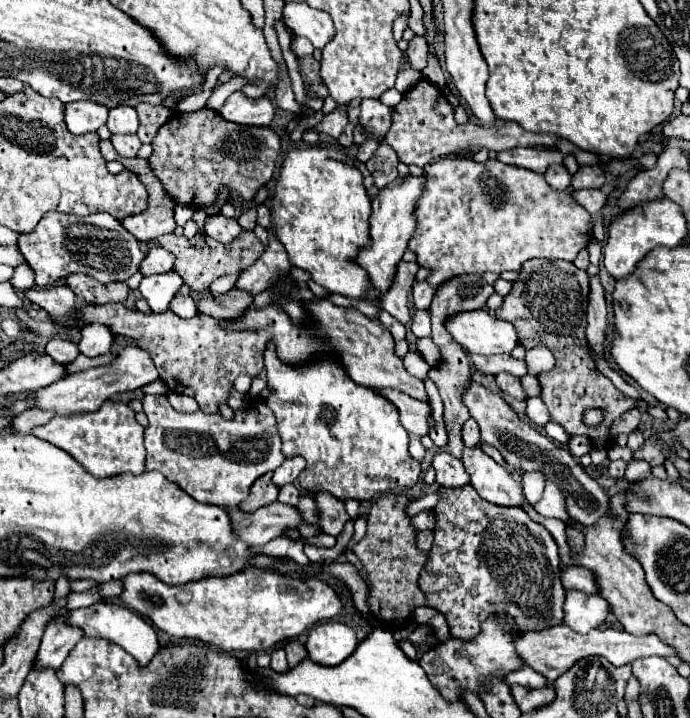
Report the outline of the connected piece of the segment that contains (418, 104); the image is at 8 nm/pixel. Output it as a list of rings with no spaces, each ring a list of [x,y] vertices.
[[[422,78],[416,86],[412,86],[402,102],[392,110],[392,126],[386,134],[386,142],[396,150],[400,162],[404,164],[416,164],[424,168],[426,164],[466,150],[466,148],[488,148],[492,152],[512,150],[518,146],[554,146],[558,142],[558,136],[554,134],[528,134],[518,122],[508,120],[496,120],[488,126],[476,126],[476,124],[458,124],[454,120],[454,110],[450,104],[444,104],[444,94],[438,86],[432,86],[426,78]]]

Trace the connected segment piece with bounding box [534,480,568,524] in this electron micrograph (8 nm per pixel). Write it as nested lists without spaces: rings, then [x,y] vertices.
[[[546,480],[544,496],[538,504],[534,504],[534,510],[542,516],[548,516],[548,518],[560,518],[564,524],[568,522],[568,514],[566,514],[566,508],[564,508],[564,496],[558,490],[558,486],[552,484],[550,480]]]

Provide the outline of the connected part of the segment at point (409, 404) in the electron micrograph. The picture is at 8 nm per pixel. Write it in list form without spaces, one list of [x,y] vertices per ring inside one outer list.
[[[380,390],[382,396],[386,396],[400,412],[400,422],[408,430],[410,436],[424,436],[430,432],[428,420],[432,416],[432,408],[426,402],[420,402],[412,396],[406,396],[398,390]]]

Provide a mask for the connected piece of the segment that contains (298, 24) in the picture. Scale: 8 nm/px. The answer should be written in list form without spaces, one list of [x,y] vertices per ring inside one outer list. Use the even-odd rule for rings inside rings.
[[[286,2],[284,22],[288,28],[294,30],[296,36],[308,38],[314,44],[314,48],[320,48],[320,50],[334,36],[332,18],[322,10],[308,6],[306,2]]]

